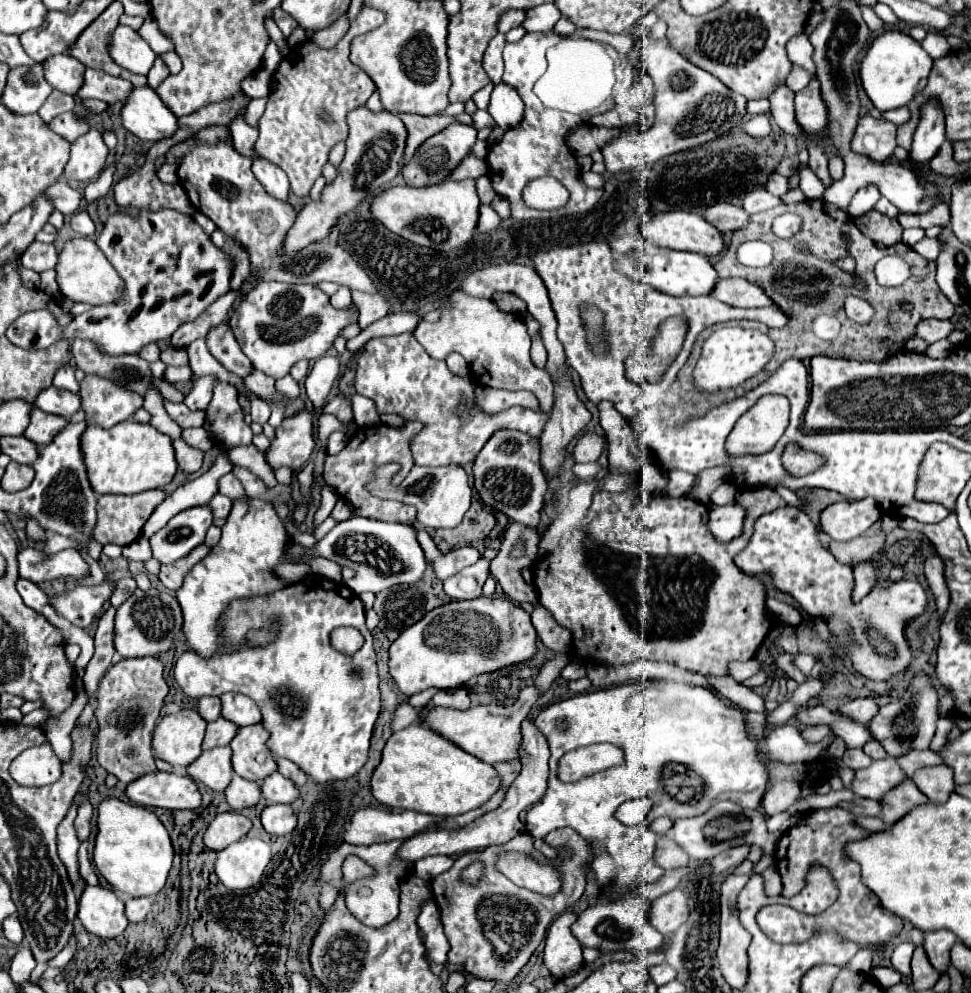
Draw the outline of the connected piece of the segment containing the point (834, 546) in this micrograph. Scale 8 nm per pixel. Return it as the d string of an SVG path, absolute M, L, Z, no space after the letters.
M860 536L860 538L854 538L854 540L848 540L848 542L830 542L828 548L832 552L832 556L840 562L840 564L848 564L848 566L856 566L860 562L866 562L870 560L878 550L880 546L884 544L884 538L882 536Z

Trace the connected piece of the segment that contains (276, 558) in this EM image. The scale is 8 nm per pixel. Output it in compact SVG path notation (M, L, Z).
M250 500L246 504L236 502L232 506L232 512L222 526L220 542L194 566L194 570L186 574L182 588L176 592L184 612L184 634L196 654L202 658L212 658L214 654L234 650L234 646L222 638L222 626L218 624L224 610L228 610L234 600L268 596L286 588L288 584L272 570L278 564L290 562L288 546L290 536L284 530L274 506L268 506L262 500Z

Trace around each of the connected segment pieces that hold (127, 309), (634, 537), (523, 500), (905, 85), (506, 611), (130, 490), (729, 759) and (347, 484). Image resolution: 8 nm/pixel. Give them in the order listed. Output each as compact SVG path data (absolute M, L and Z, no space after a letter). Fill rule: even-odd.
M116 210L108 216L96 244L104 252L112 268L118 272L118 276L124 280L122 296L116 302L110 302L106 306L94 306L88 312L74 316L74 320L66 328L60 328L48 310L26 312L16 318L14 324L8 328L6 336L10 338L10 342L26 350L36 350L48 348L60 338L90 338L92 342L98 342L98 346L102 346L106 354L136 354L144 344L170 338L182 324L196 320L212 302L230 292L230 278L234 270L232 256L224 250L218 250L218 246L210 240L202 226L192 216L178 210L140 210L136 216L130 216L126 210Z
M634 486L626 488L624 492L616 492L616 494L606 492L606 490L596 490L594 496L592 496L592 506L588 508L584 522L570 532L568 540L560 542L554 548L554 552L550 552L546 556L546 574L540 574L540 558L534 562L532 572L534 572L534 586L538 590L538 602L552 612L552 616L556 618L558 624L562 624L564 628L568 628L572 632L574 648L576 648L576 652L580 652L584 662L590 660L590 662L616 666L616 664L628 664L628 662L634 662L634 660L664 660L664 662L672 662L680 668L694 670L698 674L726 676L728 662L732 662L732 660L744 662L744 660L750 660L750 658L756 656L758 648L762 646L762 642L764 642L764 638L766 638L766 634L770 632L770 626L772 626L772 618L770 618L770 612L768 612L768 606L766 606L768 594L766 594L764 582L758 576L742 572L732 562L732 556L738 550L744 549L748 538L751 538L754 532L754 524L761 515L776 510L780 506L786 506L786 502L780 498L780 495L768 490L768 488L737 489L735 500L740 506L746 508L744 532L738 538L734 538L732 542L720 542L708 530L708 508L702 502L692 500L690 496L680 496L680 498L650 496L650 498L644 498L638 492L634 492Z
M509 429L494 432L474 460L474 486L480 498L490 508L506 514L514 522L538 526L540 510L544 505L544 495L548 490L548 482L540 465L540 438L532 438L524 432ZM506 439L509 442L510 440L518 442L516 451L514 446L506 446ZM522 473L528 480L522 480Z
M884 32L870 44L866 56L860 62L860 78L862 86L872 100L872 104L880 110L894 110L900 106L906 106L914 100L916 94L920 94L928 82L928 74L932 70L932 62L928 54L922 50L922 46L902 32Z
M482 596L434 608L426 618L410 626L410 630L404 630L388 650L388 668L400 692L406 696L430 686L444 690L460 688L472 676L532 660L538 652L536 642L538 634L526 610L508 598Z
M124 420L110 430L88 426L80 438L80 450L96 494L138 494L150 488L164 488L178 468L170 436L136 420Z
M642 680L634 684L622 684L622 686L612 686L612 688L604 688L596 692L578 694L570 700L552 704L550 708L542 710L538 718L534 720L534 724L546 736L550 752L552 752L546 794L538 804L528 808L528 814L526 814L526 830L534 836L536 848L544 844L544 836L550 830L570 826L578 830L592 844L592 850L604 848L610 854L614 854L616 848L606 848L606 834L610 836L610 834L620 832L618 828L620 822L614 818L614 812L622 802L648 796L654 806L652 806L650 816L644 822L646 826L660 816L668 816L672 820L700 816L708 812L714 802L720 802L720 800L738 802L742 808L758 808L766 792L766 784L770 776L768 772L770 762L780 762L786 766L802 766L818 758L818 754L830 744L830 740L824 740L818 744L804 742L796 726L776 726L768 730L768 734L762 740L754 742L748 736L742 710L734 710L730 704L720 700L720 696L716 696L712 690L702 688L702 686L668 684L660 680ZM558 718L568 720L568 732L558 730L556 726ZM598 742L610 742L622 748L626 754L626 764L620 766L618 770L606 770L606 772L598 772L594 776L582 778L574 784L558 782L556 764L560 756L578 746L598 744Z
M408 422L402 428L390 428L384 424L378 424L374 428L360 428L356 434L352 434L350 442L346 444L346 448L336 454L336 456L326 456L326 464L324 464L324 480L326 484L336 486L338 494L352 504L354 514L356 516L366 516L366 518L376 518L376 520L384 520L384 522L404 522L404 524L414 524L416 522L416 508L402 504L398 500L380 500L374 498L366 488L366 480L372 472L374 466L386 464L386 462L400 462L402 470L396 476L396 484L400 484L410 468L414 466L414 458L412 458L412 450L410 450L410 442L412 438L424 428L422 422Z

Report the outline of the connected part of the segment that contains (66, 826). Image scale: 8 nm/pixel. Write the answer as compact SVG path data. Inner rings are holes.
M68 812L66 818L62 820L62 824L58 826L58 854L70 872L70 880L74 882L74 888L82 890L86 884L80 880L80 874L78 874L76 852L78 852L80 842L74 834L74 826L72 826L74 818L76 818L76 812Z

